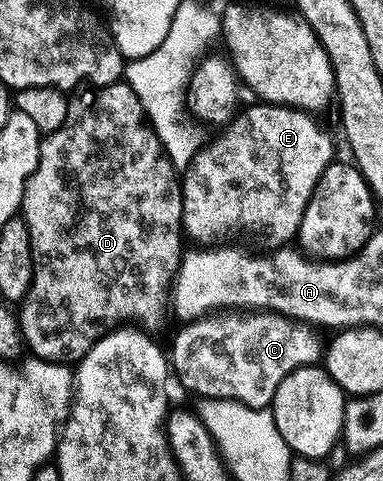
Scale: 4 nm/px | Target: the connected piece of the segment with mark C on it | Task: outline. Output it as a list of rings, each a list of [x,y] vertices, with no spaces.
[[[222,314],[217,318],[205,318],[203,320],[193,320],[185,323],[184,328],[172,340],[172,352],[170,348],[170,368],[180,379],[180,384],[188,392],[197,392],[197,397],[207,398],[210,400],[236,400],[240,404],[245,404],[251,408],[267,409],[271,405],[274,398],[274,390],[282,382],[282,378],[286,378],[295,368],[306,368],[313,365],[322,354],[322,340],[315,336],[317,333],[311,327],[303,326],[298,322],[293,322],[283,316],[275,314]]]

